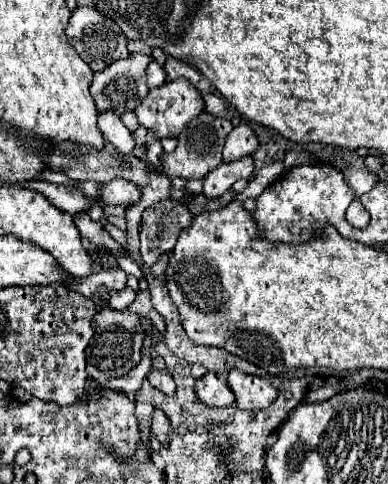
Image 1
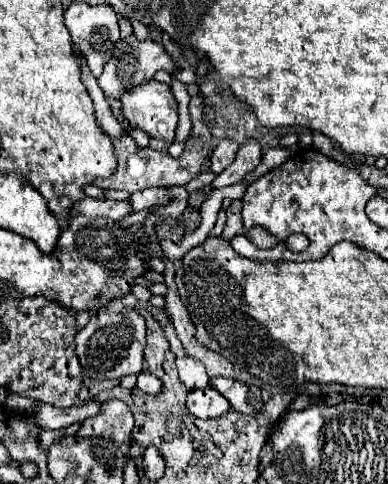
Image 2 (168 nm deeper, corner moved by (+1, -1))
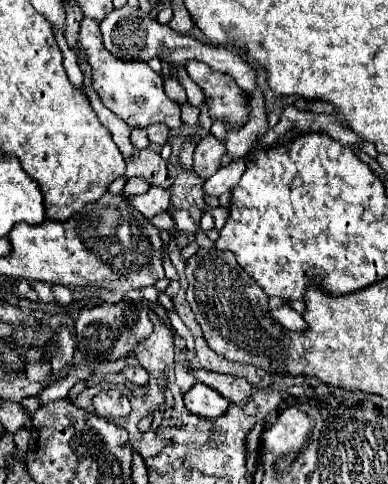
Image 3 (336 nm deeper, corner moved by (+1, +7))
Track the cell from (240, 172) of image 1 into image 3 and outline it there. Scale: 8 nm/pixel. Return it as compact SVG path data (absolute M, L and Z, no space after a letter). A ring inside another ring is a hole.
M256 88L250 94L250 120L236 130L230 130L226 136L226 152L234 160L242 160L258 142L258 138L268 130L268 118L266 118L266 106L264 106L264 94L260 88Z

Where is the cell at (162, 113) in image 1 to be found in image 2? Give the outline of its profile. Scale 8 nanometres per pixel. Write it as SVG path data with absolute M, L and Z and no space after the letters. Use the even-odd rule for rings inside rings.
M150 80L132 88L122 98L122 114L152 138L172 142L176 136L178 102L168 84Z

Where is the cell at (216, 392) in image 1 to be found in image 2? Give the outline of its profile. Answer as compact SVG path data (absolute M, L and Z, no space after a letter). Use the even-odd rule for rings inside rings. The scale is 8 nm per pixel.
M210 384L206 388L190 390L186 398L186 406L198 418L218 418L230 410L230 404L226 404L226 398Z

